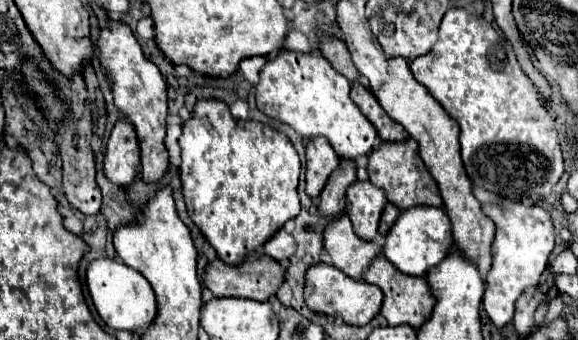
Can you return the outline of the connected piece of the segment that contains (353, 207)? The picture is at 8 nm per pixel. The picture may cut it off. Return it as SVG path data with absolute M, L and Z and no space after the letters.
M354 182L346 190L346 214L354 224L354 232L372 240L378 232L378 222L384 206L388 204L382 188L372 186L370 182Z

